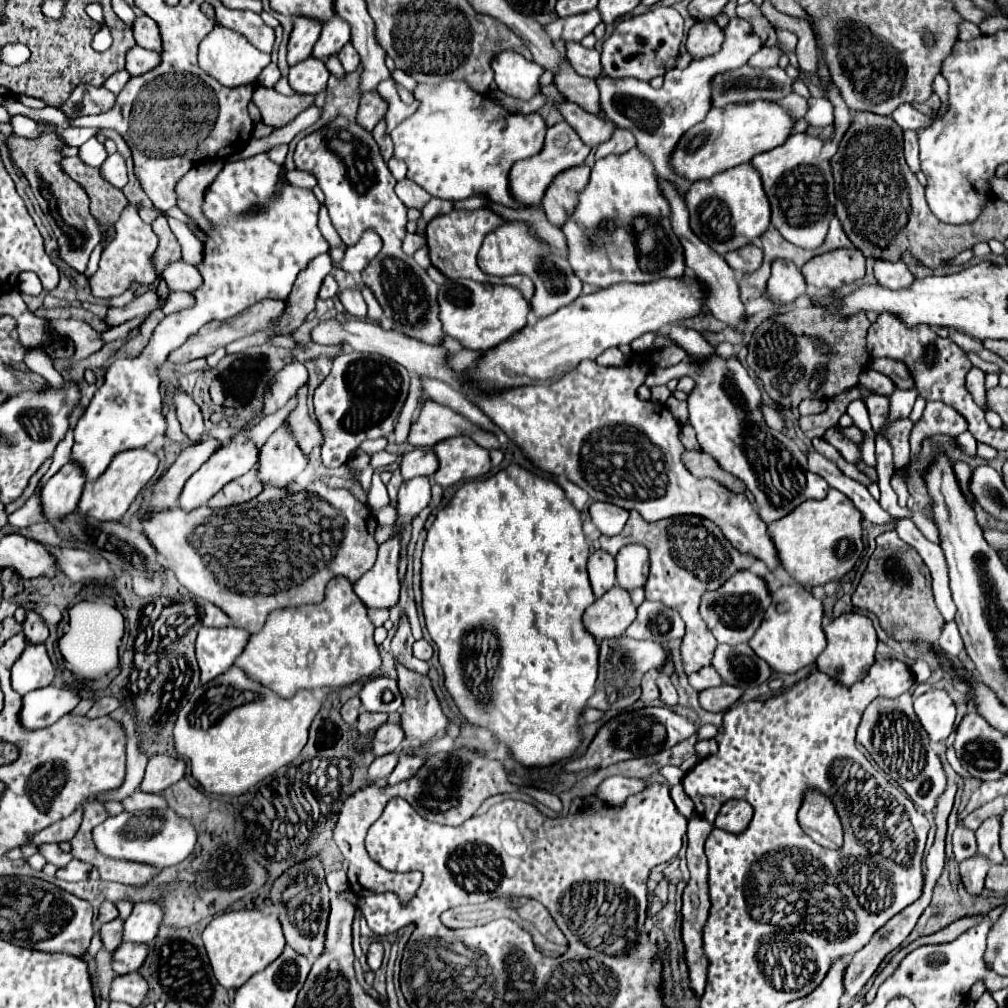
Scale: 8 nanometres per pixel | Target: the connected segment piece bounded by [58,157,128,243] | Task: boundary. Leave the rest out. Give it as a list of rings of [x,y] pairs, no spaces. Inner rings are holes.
[[[68,157],[62,159],[60,169],[74,179],[88,195],[90,199],[90,215],[96,219],[100,233],[102,233],[102,243],[108,243],[112,239],[110,229],[112,223],[120,217],[122,209],[128,205],[128,199],[124,197],[124,193],[112,185],[108,185],[98,169],[90,169],[82,163],[78,163],[78,157]]]

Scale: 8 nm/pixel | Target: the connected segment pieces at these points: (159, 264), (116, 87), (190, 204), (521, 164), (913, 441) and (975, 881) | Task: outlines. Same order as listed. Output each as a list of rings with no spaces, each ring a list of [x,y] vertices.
[[[165,215],[158,217],[151,226],[159,241],[158,249],[156,249],[154,257],[152,257],[152,265],[154,265],[156,275],[158,275],[158,279],[160,279],[160,277],[162,277],[162,271],[164,271],[170,263],[182,259],[182,249],[180,249],[180,243],[176,241],[174,233],[170,231],[170,227],[168,227],[168,223],[166,223]]]
[[[118,71],[118,73],[114,73],[114,75],[104,83],[104,87],[106,87],[108,91],[112,91],[114,95],[118,95],[118,93],[122,91],[122,87],[126,85],[128,79],[130,79],[130,73],[128,73],[128,71]]]
[[[212,159],[212,161],[204,161],[200,165],[194,165],[186,177],[182,177],[176,183],[176,203],[178,207],[188,213],[198,225],[203,229],[210,229],[212,225],[201,211],[202,195],[204,189],[214,181],[214,177],[220,173],[224,165],[224,159]]]
[[[560,121],[552,127],[548,127],[546,131],[546,139],[544,139],[544,147],[540,149],[540,153],[528,157],[528,159],[522,159],[522,161],[516,161],[510,169],[510,189],[512,189],[512,195],[516,201],[522,201],[524,205],[540,205],[548,185],[552,183],[552,179],[574,167],[574,165],[582,165],[586,155],[590,153],[590,147],[582,143],[582,139],[578,137],[578,133],[574,133],[574,129],[566,123],[566,121]]]
[[[926,403],[924,415],[920,423],[914,425],[910,435],[910,463],[913,463],[920,451],[920,445],[926,437],[932,435],[950,435],[956,437],[966,431],[966,419],[960,413],[954,413],[948,405],[938,403]]]
[[[976,853],[970,859],[964,859],[960,863],[960,875],[962,875],[962,883],[966,887],[968,893],[980,895],[984,891],[984,879],[990,867],[990,859]]]

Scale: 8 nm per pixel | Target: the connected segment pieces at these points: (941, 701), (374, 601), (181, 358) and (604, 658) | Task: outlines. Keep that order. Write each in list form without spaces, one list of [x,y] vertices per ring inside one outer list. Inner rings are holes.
[[[930,689],[914,699],[916,715],[928,731],[930,741],[944,741],[950,737],[956,719],[956,707],[950,695],[942,689]]]
[[[398,541],[378,547],[374,567],[354,583],[354,593],[368,609],[392,609],[398,603],[400,581],[396,573]]]
[[[264,299],[264,301],[258,301],[256,305],[252,305],[250,309],[244,309],[242,313],[226,319],[226,321],[210,321],[206,327],[202,327],[196,335],[188,337],[186,343],[178,349],[174,349],[170,355],[168,355],[168,361],[170,363],[188,363],[188,361],[194,361],[194,359],[200,359],[200,357],[208,357],[210,353],[214,353],[216,349],[220,347],[226,347],[228,343],[240,339],[240,337],[246,337],[250,333],[254,333],[254,329],[262,329],[262,325],[270,325],[270,321],[274,321],[274,317],[280,317],[282,315],[282,309],[284,309],[284,301],[274,301],[274,299]]]
[[[626,635],[602,641],[600,643],[600,673],[598,673],[598,681],[596,681],[596,693],[594,693],[594,697],[590,697],[588,707],[600,709],[600,711],[614,709],[616,713],[630,709],[630,705],[634,705],[642,695],[640,683],[642,683],[644,673],[648,673],[652,669],[662,669],[666,663],[666,657],[668,657],[666,647],[656,641],[638,641],[638,639],[632,639]]]

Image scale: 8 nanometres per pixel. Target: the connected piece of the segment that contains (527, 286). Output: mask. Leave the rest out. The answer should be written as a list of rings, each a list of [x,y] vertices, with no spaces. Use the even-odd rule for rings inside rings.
[[[476,209],[476,211],[450,211],[446,215],[434,217],[428,227],[426,227],[426,243],[430,249],[430,259],[432,265],[444,273],[448,279],[474,279],[480,283],[506,283],[512,285],[516,289],[522,291],[522,295],[526,299],[530,299],[534,295],[534,285],[528,277],[522,275],[512,275],[512,277],[490,277],[476,265],[476,255],[478,255],[478,247],[482,243],[482,239],[486,237],[486,233],[490,233],[492,229],[496,229],[498,225],[502,225],[504,219],[500,219],[498,215],[494,215],[490,209]]]

